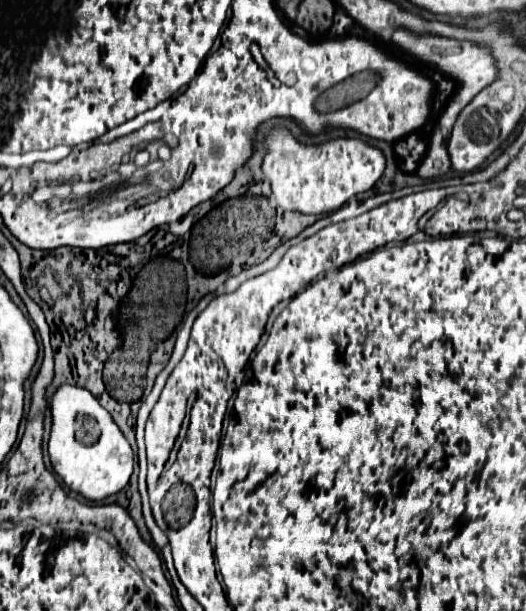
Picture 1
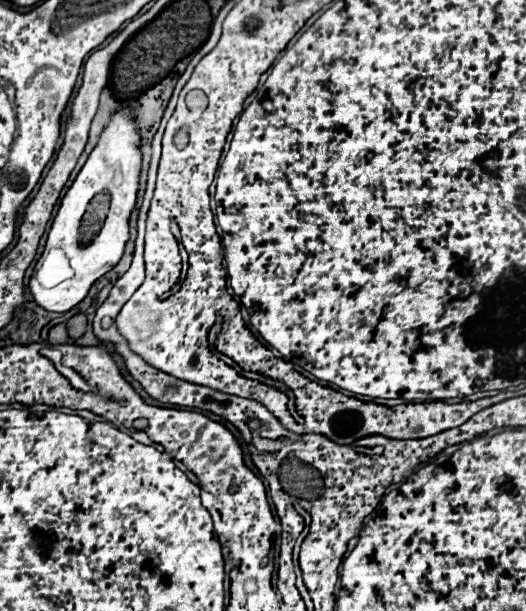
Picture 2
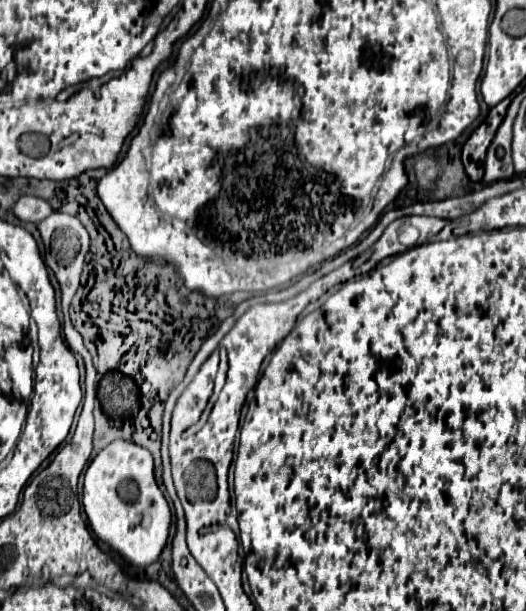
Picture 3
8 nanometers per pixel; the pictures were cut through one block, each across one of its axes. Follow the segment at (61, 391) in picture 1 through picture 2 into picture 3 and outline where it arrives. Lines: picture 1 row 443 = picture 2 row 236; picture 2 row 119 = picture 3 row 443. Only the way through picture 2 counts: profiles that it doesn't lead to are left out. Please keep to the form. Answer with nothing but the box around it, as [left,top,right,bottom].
[82,440,172,568]

